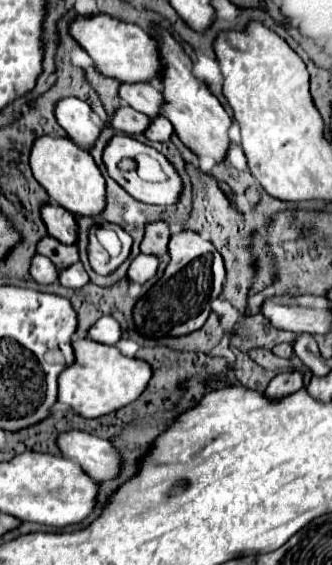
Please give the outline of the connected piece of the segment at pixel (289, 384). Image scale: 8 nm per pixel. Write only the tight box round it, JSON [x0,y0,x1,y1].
[264,371,302,401]

